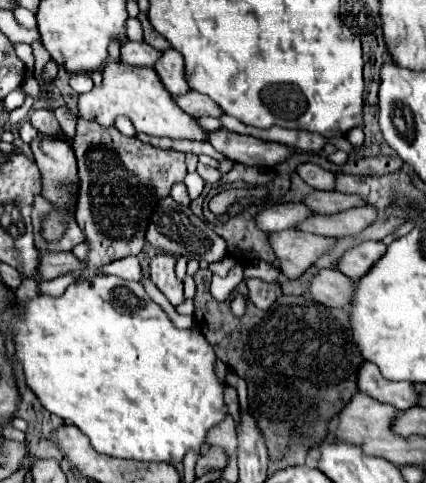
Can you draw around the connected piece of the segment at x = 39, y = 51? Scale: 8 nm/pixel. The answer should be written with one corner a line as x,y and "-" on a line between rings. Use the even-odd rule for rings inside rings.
34,40
30,46
34,50
34,66
36,66
36,76
38,76
42,68
46,66
46,62
50,62
50,54
46,54
46,48
42,46
40,40

